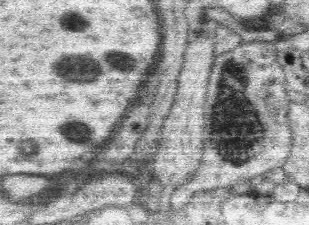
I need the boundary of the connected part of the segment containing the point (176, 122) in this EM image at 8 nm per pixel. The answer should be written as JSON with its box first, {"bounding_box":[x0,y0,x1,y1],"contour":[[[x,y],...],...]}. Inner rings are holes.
{"bounding_box":[154,31,215,184],"contour":[[[204,31],[190,33],[184,53],[184,64],[177,78],[178,88],[174,102],[168,111],[162,128],[162,144],[158,146],[154,162],[154,174],[162,184],[182,184],[200,164],[200,144],[202,144],[202,128],[204,128],[204,112],[202,106],[206,102],[206,86],[208,76],[214,66],[215,37]]]}

